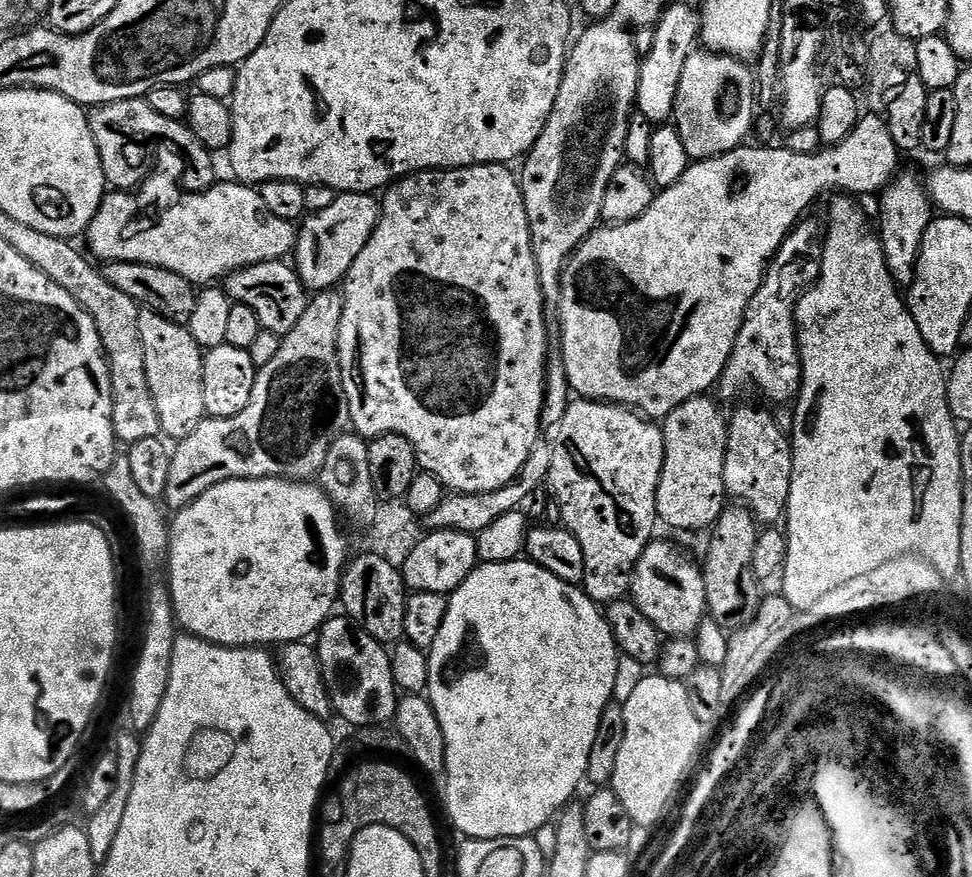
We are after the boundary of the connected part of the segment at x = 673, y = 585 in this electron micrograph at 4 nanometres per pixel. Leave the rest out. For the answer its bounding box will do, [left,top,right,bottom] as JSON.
[630,538,708,640]

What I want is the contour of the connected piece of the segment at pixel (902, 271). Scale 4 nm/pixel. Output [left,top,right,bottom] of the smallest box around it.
[878,174,934,290]

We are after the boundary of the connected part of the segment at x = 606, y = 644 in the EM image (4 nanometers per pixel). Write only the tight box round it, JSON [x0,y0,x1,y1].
[426,558,622,840]

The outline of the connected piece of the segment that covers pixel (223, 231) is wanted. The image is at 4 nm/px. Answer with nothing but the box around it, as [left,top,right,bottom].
[86,182,297,286]

